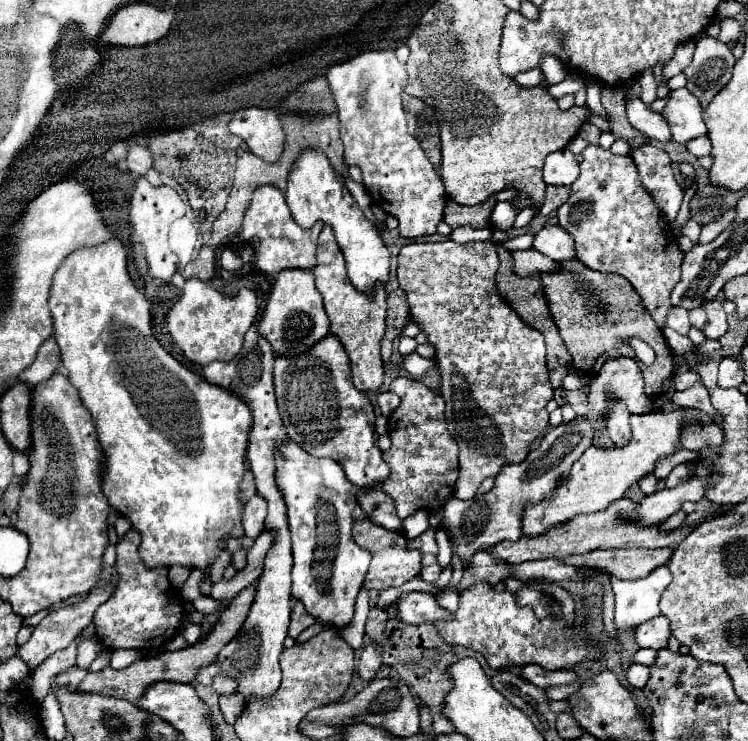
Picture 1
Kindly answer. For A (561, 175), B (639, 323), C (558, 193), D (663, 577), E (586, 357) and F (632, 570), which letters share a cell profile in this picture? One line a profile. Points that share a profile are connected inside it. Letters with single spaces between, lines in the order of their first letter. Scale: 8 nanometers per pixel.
A
B E
C
D
F

